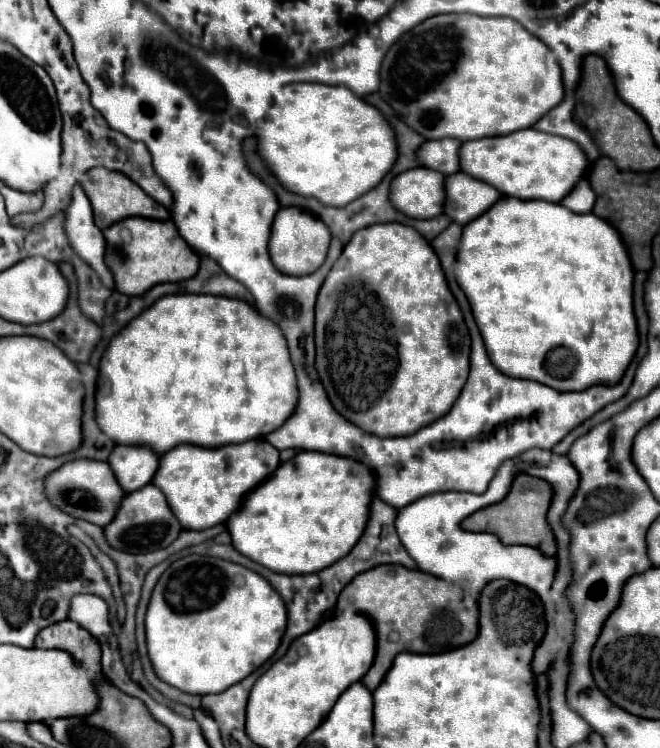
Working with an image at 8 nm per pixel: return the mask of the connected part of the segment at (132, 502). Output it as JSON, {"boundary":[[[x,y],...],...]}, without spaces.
{"boundary":[[[145,485],[143,489],[137,489],[129,495],[125,495],[117,517],[105,527],[105,537],[111,543],[111,547],[127,551],[127,553],[147,553],[155,549],[163,549],[171,545],[179,533],[181,525],[177,517],[173,517],[173,511],[169,509],[169,503],[165,501],[165,495],[155,485]]]}

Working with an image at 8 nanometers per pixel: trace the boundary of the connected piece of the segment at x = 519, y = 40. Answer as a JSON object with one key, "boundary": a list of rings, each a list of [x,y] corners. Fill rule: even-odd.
{"boundary":[[[461,13],[461,15],[435,15],[425,19],[421,25],[417,25],[415,29],[407,31],[387,53],[383,67],[381,67],[381,87],[379,87],[381,97],[391,103],[391,107],[421,135],[425,135],[427,139],[443,139],[443,137],[453,137],[453,139],[461,139],[461,141],[475,140],[483,137],[495,137],[495,135],[507,135],[511,131],[519,131],[519,129],[527,129],[533,127],[545,113],[549,113],[549,109],[557,107],[563,101],[563,79],[561,79],[561,67],[559,61],[555,59],[555,55],[551,53],[551,49],[537,39],[535,35],[531,35],[521,23],[509,19],[509,17],[479,17],[479,15],[469,15],[469,13]]]}

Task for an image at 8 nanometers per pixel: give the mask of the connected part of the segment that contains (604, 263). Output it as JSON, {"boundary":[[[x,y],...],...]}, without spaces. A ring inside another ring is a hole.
{"boundary":[[[501,197],[489,211],[485,211],[481,217],[473,219],[471,223],[465,225],[463,237],[459,243],[459,253],[457,253],[457,263],[455,263],[455,275],[457,283],[465,291],[475,321],[481,329],[489,359],[493,365],[509,375],[509,377],[519,377],[519,379],[531,379],[537,383],[543,383],[547,387],[553,387],[557,391],[583,391],[593,385],[615,385],[625,369],[629,367],[637,347],[639,347],[639,333],[637,333],[637,319],[633,311],[633,265],[629,261],[627,247],[619,235],[619,231],[609,225],[605,219],[593,215],[593,213],[573,213],[561,203],[551,203],[551,201],[521,201],[517,197]]]}

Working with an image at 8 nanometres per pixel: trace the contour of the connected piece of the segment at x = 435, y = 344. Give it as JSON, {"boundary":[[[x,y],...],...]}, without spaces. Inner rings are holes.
{"boundary":[[[401,223],[369,225],[357,231],[345,245],[317,297],[315,345],[317,371],[333,407],[361,429],[379,437],[411,435],[437,421],[449,413],[469,377],[469,329],[465,325],[463,349],[463,313],[447,285],[439,257],[431,243],[417,233],[417,229]],[[361,285],[375,287],[375,293],[381,297],[381,301],[377,301],[373,293],[365,293]],[[381,303],[391,315],[393,329],[389,329],[389,317],[385,317]]]}

